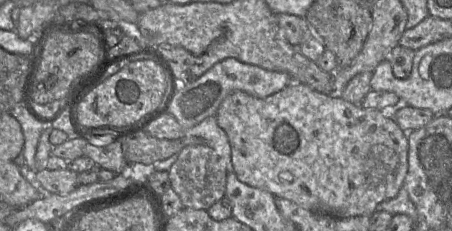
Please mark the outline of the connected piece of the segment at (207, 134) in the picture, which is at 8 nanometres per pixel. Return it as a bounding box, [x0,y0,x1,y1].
[185,116,233,173]

